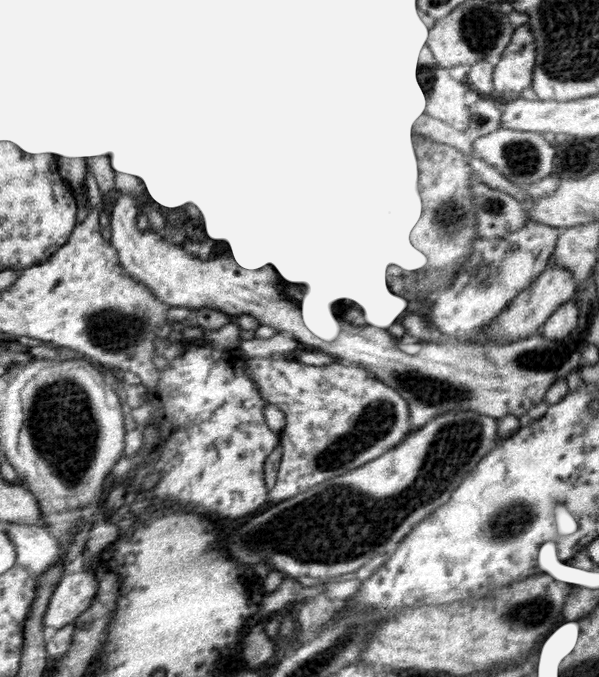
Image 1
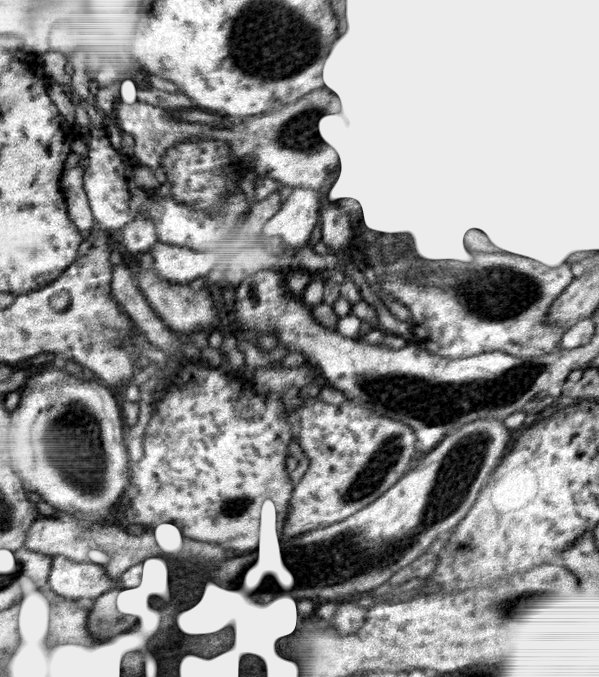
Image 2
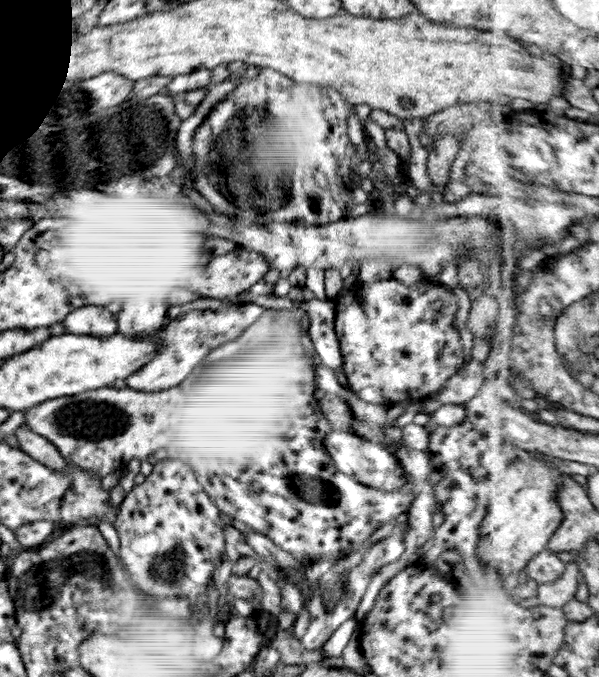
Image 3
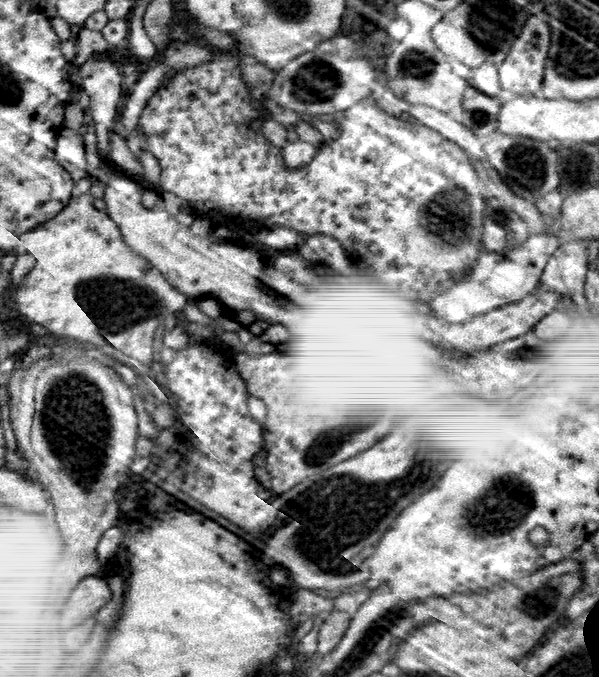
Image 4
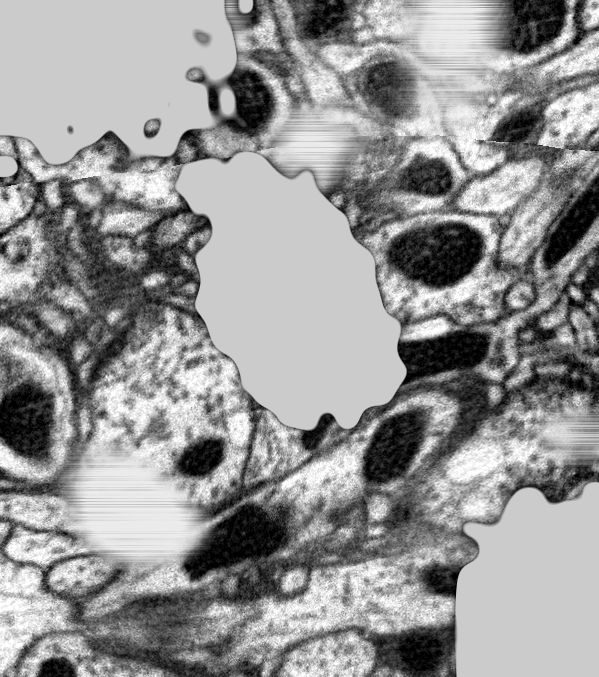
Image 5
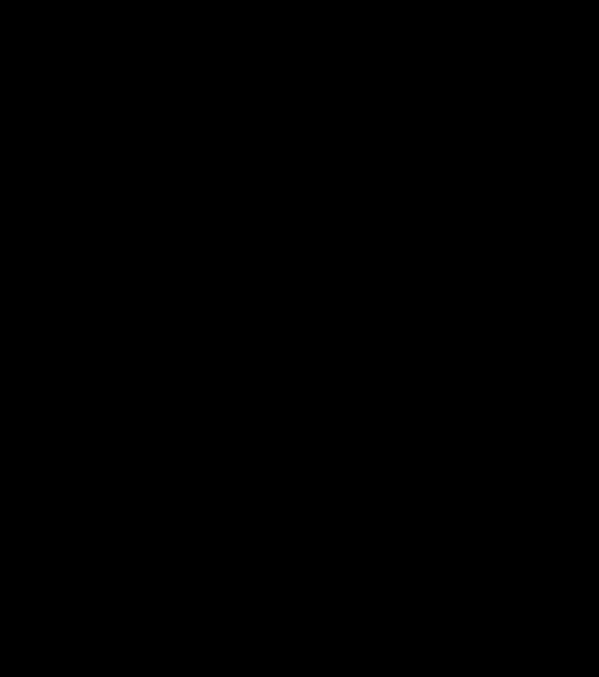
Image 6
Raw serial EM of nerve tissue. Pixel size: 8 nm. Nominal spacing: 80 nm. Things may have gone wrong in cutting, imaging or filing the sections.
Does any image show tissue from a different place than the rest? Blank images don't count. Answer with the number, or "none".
3

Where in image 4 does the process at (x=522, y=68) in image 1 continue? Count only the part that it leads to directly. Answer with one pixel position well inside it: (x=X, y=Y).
(x=523, y=71)

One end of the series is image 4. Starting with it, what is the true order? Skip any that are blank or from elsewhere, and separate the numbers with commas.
4, 1, 2, 5

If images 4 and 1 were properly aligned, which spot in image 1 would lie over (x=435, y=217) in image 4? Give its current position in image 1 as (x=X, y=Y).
(x=439, y=221)

